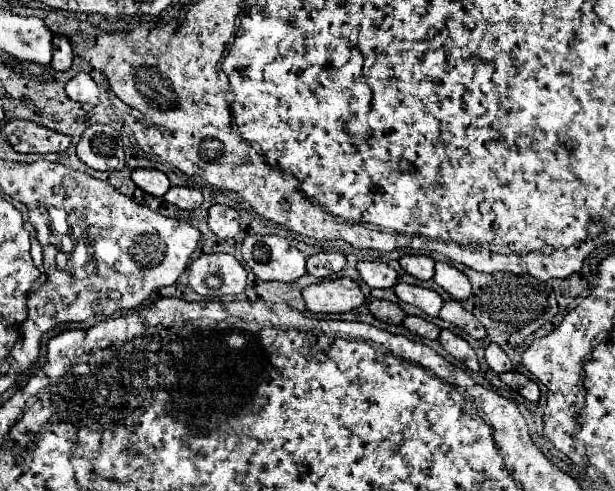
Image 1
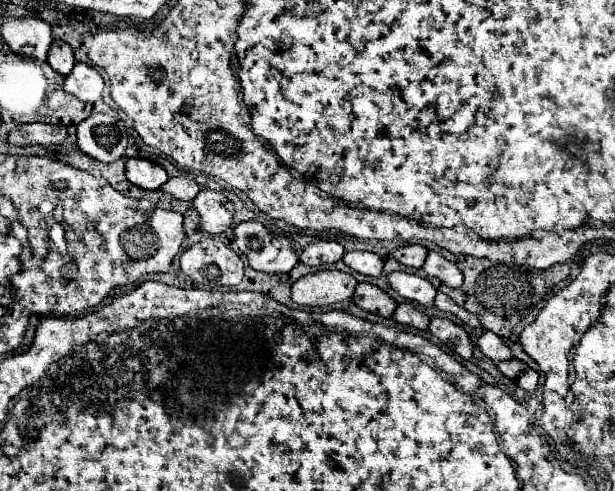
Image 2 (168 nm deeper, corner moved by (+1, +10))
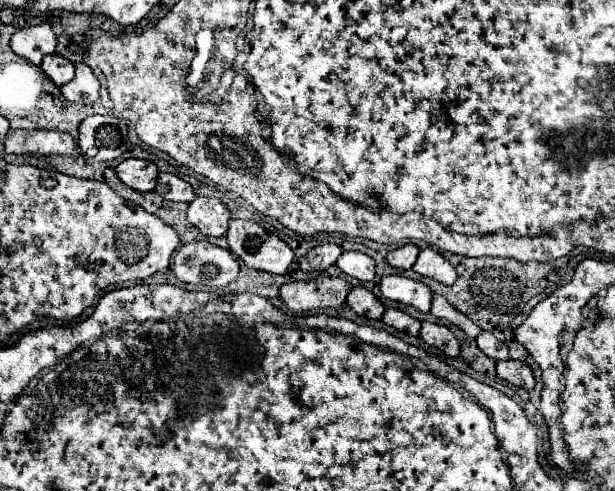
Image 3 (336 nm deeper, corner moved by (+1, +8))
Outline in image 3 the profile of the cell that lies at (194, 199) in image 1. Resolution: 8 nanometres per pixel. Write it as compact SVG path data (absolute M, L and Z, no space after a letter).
M168 172L158 176L158 184L156 184L154 192L158 192L162 198L172 200L172 202L192 202L192 198L194 198L192 186L188 182L184 182L182 178L168 174Z

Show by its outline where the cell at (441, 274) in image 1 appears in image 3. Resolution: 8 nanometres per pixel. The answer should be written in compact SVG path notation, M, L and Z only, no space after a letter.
M422 248L412 270L420 276L428 276L434 278L442 284L452 284L456 282L456 270L452 268L452 264L438 252L434 252L432 248Z

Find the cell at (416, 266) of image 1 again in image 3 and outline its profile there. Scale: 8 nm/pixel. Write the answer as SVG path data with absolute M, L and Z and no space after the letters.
M406 244L406 246L400 246L396 250L390 250L386 254L386 262L398 270L408 270L412 268L412 264L416 262L414 258L418 256L418 246L414 244Z

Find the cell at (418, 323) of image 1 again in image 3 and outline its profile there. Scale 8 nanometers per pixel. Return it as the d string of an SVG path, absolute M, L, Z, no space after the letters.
M388 308L384 312L382 322L388 324L388 326L392 326L392 328L396 328L396 330L408 332L410 336L418 336L418 332L420 332L420 322L416 318L412 318L412 316L408 316L406 312L396 310L396 308Z

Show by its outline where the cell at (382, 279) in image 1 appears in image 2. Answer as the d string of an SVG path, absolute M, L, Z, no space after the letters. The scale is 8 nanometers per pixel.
M346 252L342 260L346 266L366 276L380 276L384 268L384 260L374 252Z

